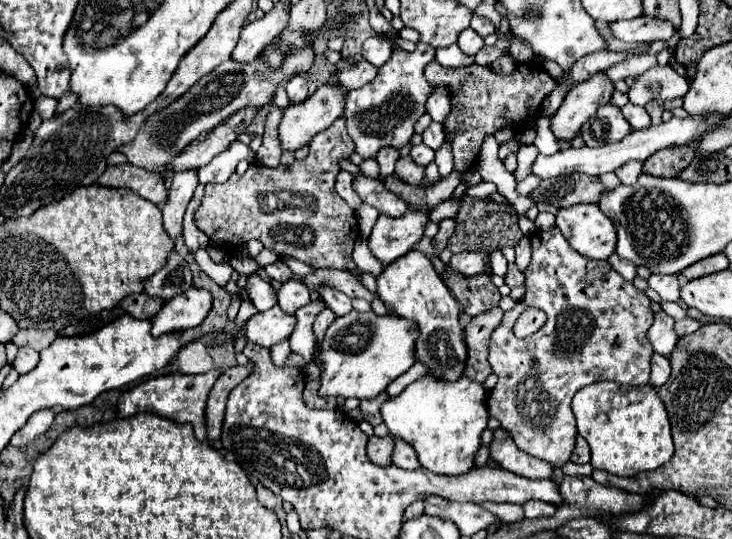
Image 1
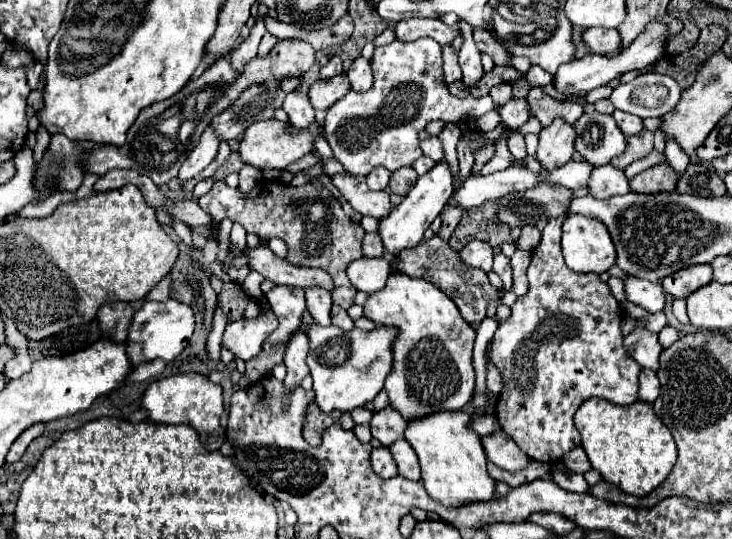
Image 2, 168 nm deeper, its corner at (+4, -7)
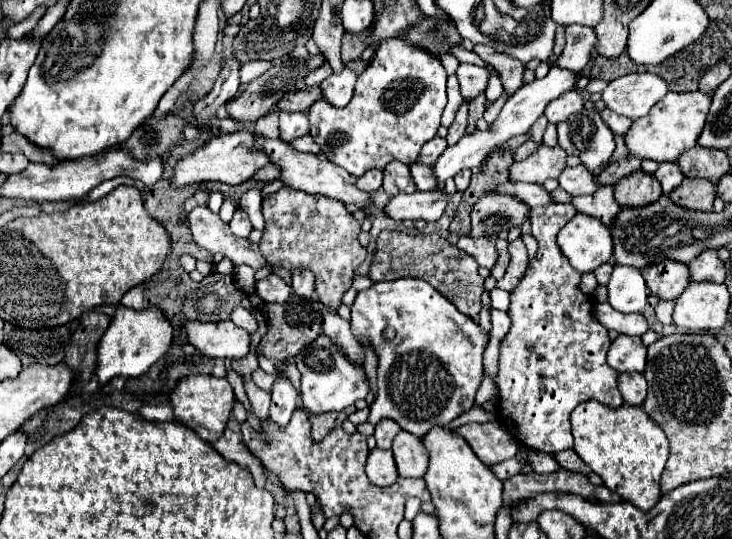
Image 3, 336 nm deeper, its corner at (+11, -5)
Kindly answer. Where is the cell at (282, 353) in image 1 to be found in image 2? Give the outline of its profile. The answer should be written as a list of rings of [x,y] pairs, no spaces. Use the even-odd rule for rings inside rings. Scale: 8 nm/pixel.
[[[274,286],[266,294],[266,300],[280,320],[280,324],[276,328],[280,334],[278,344],[286,344],[288,336],[300,326],[300,316],[306,310],[304,290],[294,288],[294,286]]]

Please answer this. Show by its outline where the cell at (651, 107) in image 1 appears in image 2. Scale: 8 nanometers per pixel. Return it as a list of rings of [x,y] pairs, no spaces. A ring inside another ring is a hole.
[[[642,130],[640,134],[636,134],[636,136],[632,136],[628,140],[626,152],[620,158],[614,158],[612,160],[612,166],[616,166],[618,170],[624,170],[628,164],[632,164],[636,160],[642,160],[652,150],[654,150],[654,134],[648,132],[648,130]]]

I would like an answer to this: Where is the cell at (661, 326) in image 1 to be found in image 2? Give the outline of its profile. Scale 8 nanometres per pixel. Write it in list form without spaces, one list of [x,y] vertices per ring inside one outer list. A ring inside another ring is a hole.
[[[634,330],[624,338],[624,348],[628,356],[634,358],[642,368],[658,368],[658,356],[662,352],[662,346],[658,344],[658,334],[648,330]]]

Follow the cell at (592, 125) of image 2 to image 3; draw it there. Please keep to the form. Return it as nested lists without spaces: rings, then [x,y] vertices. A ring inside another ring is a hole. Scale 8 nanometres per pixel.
[[[579,110],[565,122],[559,122],[557,132],[561,148],[579,156],[589,170],[609,162],[615,152],[613,132],[597,110]]]

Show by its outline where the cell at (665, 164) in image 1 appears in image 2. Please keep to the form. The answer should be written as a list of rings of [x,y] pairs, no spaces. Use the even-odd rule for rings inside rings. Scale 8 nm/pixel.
[[[656,164],[630,180],[630,190],[638,194],[672,192],[676,188],[676,172],[668,164]]]

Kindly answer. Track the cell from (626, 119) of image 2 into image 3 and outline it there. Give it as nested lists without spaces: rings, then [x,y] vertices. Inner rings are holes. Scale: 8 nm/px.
[[[607,108],[601,112],[601,116],[603,116],[605,124],[613,130],[613,134],[625,134],[631,128],[631,124],[633,124],[633,120],[625,118],[621,114],[615,114],[613,110],[607,110]]]

